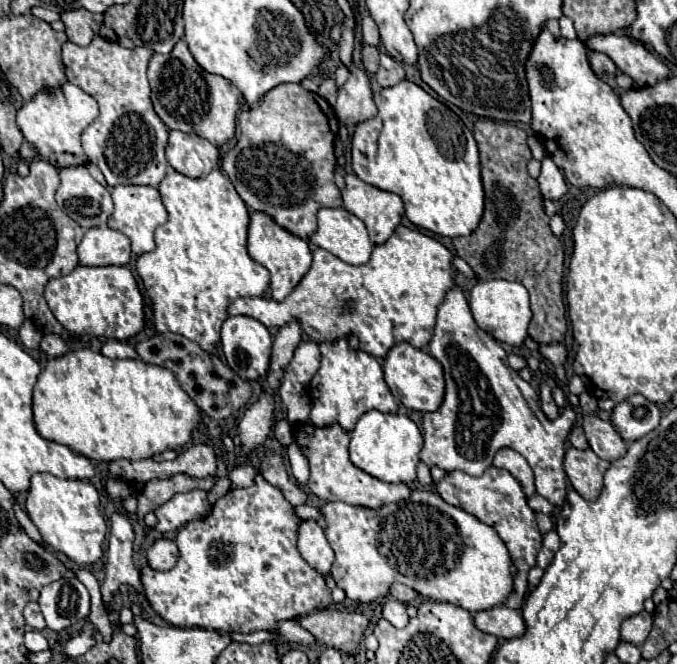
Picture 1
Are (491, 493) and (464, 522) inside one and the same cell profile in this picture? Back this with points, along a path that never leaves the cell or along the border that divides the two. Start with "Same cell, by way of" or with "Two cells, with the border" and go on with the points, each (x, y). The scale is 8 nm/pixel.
Two cells, with the border (438, 493), (447, 503), (460, 507), (463, 511), (467, 511), (467, 513), (477, 517), (479, 521), (483, 521), (483, 523), (493, 527), (502, 540)

